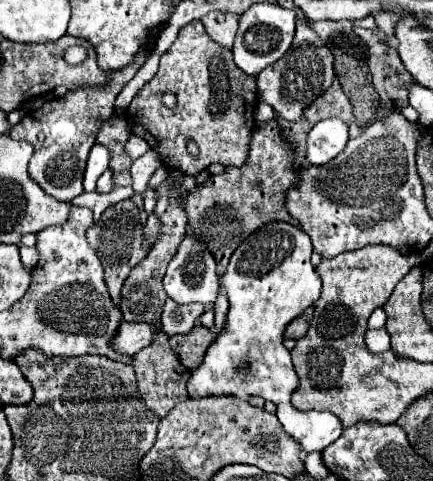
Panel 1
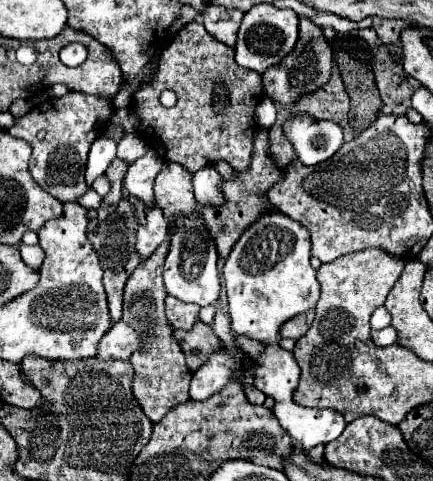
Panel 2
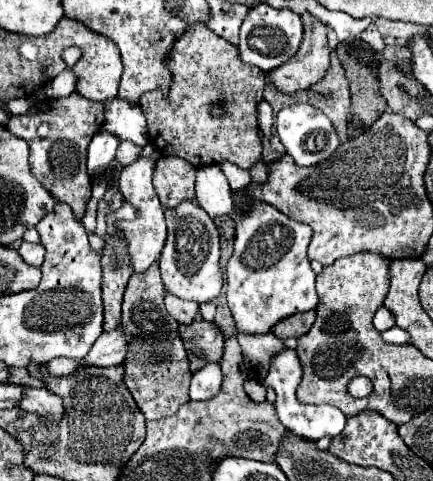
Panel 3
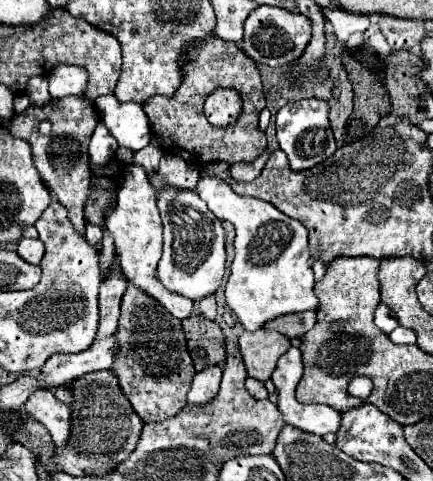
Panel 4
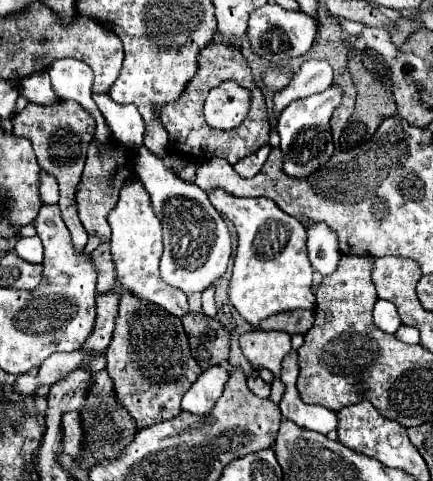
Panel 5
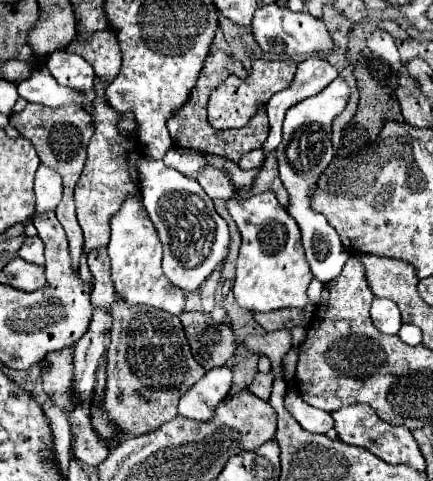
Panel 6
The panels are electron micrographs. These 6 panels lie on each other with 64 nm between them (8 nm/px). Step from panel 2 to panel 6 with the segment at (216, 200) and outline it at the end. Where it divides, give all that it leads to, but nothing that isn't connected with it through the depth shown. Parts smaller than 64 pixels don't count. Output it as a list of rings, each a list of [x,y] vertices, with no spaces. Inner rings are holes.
[[[262,192],[248,200],[230,198],[226,200],[226,210],[242,234],[232,286],[238,306],[252,314],[308,306],[306,288],[312,280],[312,272],[300,244],[300,228],[296,228],[292,216],[276,202],[276,196],[272,192]]]

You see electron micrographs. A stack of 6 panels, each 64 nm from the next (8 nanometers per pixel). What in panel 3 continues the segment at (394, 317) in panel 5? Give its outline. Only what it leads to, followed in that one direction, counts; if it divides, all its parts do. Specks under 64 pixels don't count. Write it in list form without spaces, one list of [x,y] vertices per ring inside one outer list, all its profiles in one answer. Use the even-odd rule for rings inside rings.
[[[384,306],[378,308],[376,314],[374,314],[374,328],[378,332],[384,332],[384,330],[388,330],[392,326],[394,326],[394,316],[388,312],[388,308],[384,308]]]

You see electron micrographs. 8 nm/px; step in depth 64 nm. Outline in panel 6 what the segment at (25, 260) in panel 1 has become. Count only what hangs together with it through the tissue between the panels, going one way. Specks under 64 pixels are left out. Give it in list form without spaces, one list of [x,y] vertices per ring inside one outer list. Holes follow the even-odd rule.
[[[38,236],[24,240],[24,244],[18,250],[18,256],[24,258],[26,262],[32,262],[32,264],[44,264],[44,244],[42,244],[42,240]]]

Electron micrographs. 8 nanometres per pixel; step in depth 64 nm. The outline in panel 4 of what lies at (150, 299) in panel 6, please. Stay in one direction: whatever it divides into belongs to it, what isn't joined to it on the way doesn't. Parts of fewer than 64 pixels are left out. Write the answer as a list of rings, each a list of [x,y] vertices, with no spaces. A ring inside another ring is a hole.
[[[130,164],[124,170],[124,176],[122,176],[122,182],[118,188],[118,206],[108,216],[106,226],[114,236],[116,256],[118,256],[118,264],[120,264],[124,276],[132,284],[142,288],[146,294],[158,302],[162,302],[168,312],[178,312],[178,320],[190,318],[194,312],[194,302],[176,292],[166,290],[156,276],[156,266],[162,256],[162,220],[160,220],[160,212],[156,206],[156,190],[152,188],[148,174],[144,172],[142,166]]]

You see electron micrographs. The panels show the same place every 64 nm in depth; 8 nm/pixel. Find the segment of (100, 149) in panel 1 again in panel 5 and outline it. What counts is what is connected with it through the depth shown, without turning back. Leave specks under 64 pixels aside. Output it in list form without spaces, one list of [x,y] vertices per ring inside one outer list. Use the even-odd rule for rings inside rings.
[[[64,58],[64,60],[56,60],[50,68],[48,68],[50,80],[52,80],[52,90],[56,92],[56,96],[60,100],[76,100],[80,102],[96,120],[96,134],[94,140],[98,144],[108,142],[110,136],[110,128],[104,122],[104,116],[100,114],[98,106],[92,100],[92,70],[88,68],[88,64],[82,64],[80,60],[72,60],[72,58]]]

